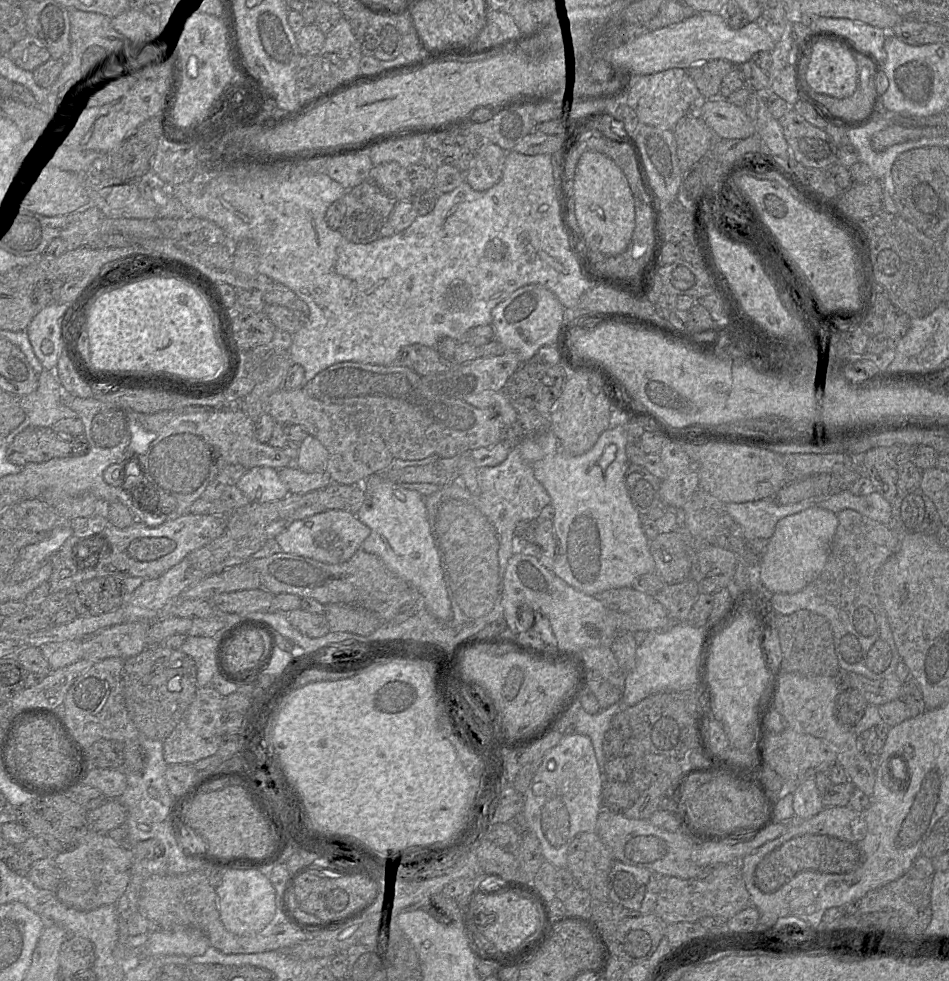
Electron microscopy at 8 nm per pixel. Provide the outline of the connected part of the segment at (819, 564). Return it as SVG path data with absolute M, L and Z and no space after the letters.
M813 506L780 519L764 554L760 557L763 595L801 591L823 570L838 526L837 514Z

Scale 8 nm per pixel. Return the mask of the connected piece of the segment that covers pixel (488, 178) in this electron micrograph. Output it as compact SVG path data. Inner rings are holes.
M486 143L464 175L464 181L476 191L485 191L502 177L506 158L504 149L493 143Z

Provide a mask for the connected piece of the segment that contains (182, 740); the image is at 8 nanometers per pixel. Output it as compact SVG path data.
M210 686L201 687L193 702L170 735L163 740L163 754L167 765L193 764L215 755L222 737L223 696Z

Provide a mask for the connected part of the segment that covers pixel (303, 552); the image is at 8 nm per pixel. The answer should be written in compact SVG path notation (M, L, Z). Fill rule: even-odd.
M327 510L293 521L285 531L275 537L275 540L282 552L327 564L338 564L350 559L361 548L370 532L369 527L364 525L356 514L344 510Z

